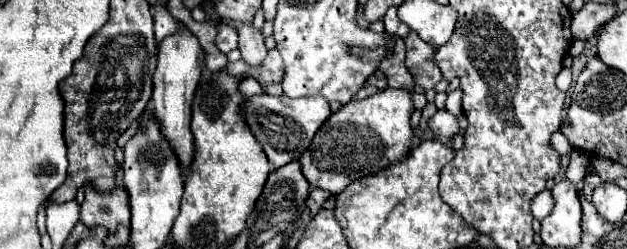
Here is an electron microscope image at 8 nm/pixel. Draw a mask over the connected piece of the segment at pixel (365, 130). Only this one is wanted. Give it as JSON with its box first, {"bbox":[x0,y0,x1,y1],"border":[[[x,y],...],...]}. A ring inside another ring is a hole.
{"bbox":[300,89,414,195],"border":[[[384,89],[362,101],[354,99],[350,103],[346,103],[340,111],[336,111],[328,119],[328,123],[324,123],[324,127],[320,127],[320,131],[316,133],[316,139],[312,141],[312,147],[308,147],[308,151],[300,157],[304,177],[308,179],[308,183],[312,183],[312,187],[318,187],[318,189],[324,189],[324,191],[336,195],[336,193],[344,191],[352,181],[378,173],[378,171],[390,167],[392,163],[402,161],[412,149],[412,139],[414,139],[414,131],[410,127],[412,111],[414,111],[412,95],[406,89]]]}

